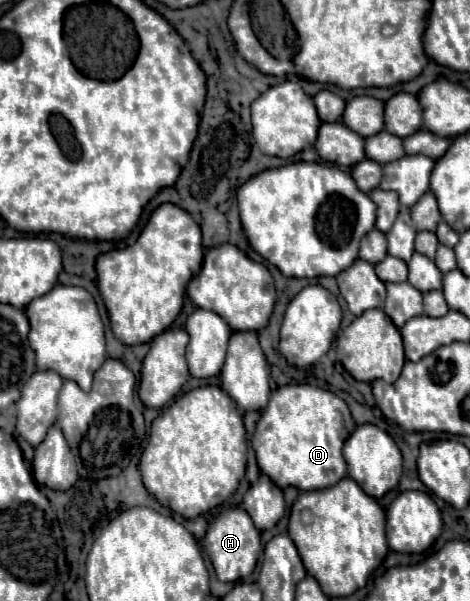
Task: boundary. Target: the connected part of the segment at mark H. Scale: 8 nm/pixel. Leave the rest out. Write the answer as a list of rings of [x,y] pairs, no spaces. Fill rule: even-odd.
[[[241,506],[231,508],[215,518],[215,522],[209,526],[205,540],[203,540],[203,550],[207,552],[215,574],[221,582],[237,582],[245,576],[249,576],[255,570],[259,552],[261,552],[261,538],[259,530],[253,526],[249,514]]]

